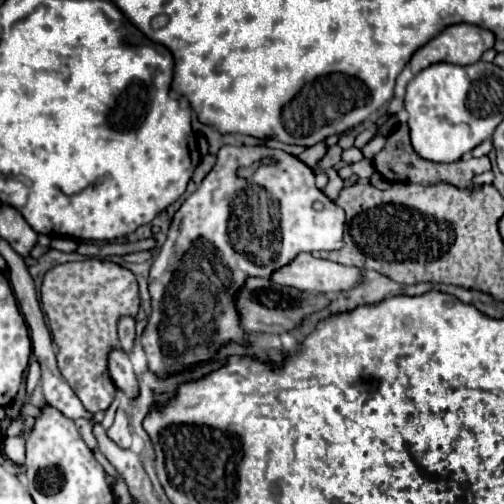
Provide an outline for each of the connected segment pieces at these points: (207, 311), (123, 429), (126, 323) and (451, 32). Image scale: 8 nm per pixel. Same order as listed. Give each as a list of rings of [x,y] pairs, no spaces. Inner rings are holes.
[[[222,146],[216,166],[176,212],[168,230],[168,238],[150,268],[152,316],[148,318],[148,326],[140,336],[148,366],[156,374],[170,374],[182,370],[188,364],[212,358],[226,340],[244,344],[246,332],[238,324],[238,314],[232,300],[242,288],[244,280],[248,276],[270,276],[276,268],[286,266],[300,252],[340,248],[342,230],[344,210],[340,210],[328,196],[324,196],[324,192],[316,188],[314,170],[300,158],[268,146]],[[264,156],[272,156],[276,160],[274,168],[258,168],[248,180],[238,176],[242,166],[250,166]],[[314,200],[320,200],[324,208],[314,210]]]
[[[118,408],[116,412],[116,418],[114,418],[114,424],[108,428],[108,438],[112,442],[116,442],[120,448],[130,448],[130,442],[132,442],[132,434],[130,434],[130,428],[128,428],[128,416],[122,408]]]
[[[124,316],[118,320],[118,340],[120,340],[120,348],[124,352],[130,352],[130,348],[134,344],[134,338],[136,338],[134,324],[136,324],[136,320],[130,316]]]
[[[454,24],[424,44],[410,60],[410,70],[418,74],[420,70],[438,64],[458,64],[468,66],[482,58],[486,50],[494,48],[494,34],[472,26],[472,24]]]

